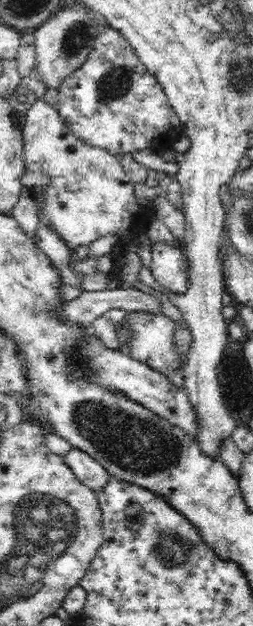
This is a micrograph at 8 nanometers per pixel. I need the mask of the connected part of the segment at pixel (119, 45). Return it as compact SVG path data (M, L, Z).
M105 28L102 36L86 62L70 76L66 76L65 81L61 83L58 88L58 102L53 107L66 119L73 133L89 145L102 147L114 156L117 153L135 153L143 149L169 149L172 143L185 135L185 125L168 102L163 86L139 59L131 43L118 29Z

